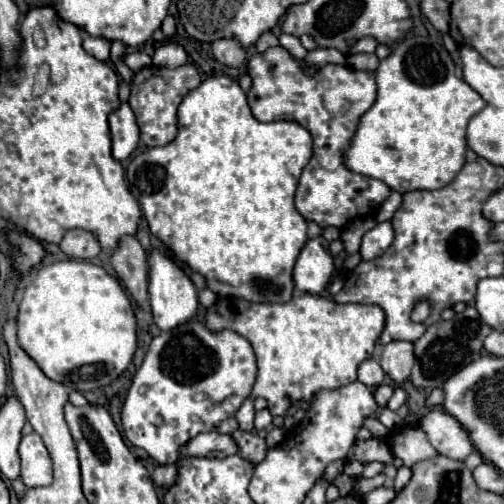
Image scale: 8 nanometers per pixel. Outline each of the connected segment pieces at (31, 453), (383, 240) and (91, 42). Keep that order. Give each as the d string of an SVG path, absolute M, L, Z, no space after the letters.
M31 432L21 438L19 444L21 456L21 480L25 486L47 486L53 480L51 456L37 432Z
M381 222L375 228L371 228L369 232L365 232L359 254L363 260L373 260L373 258L381 256L391 246L391 242L393 242L391 222Z
M85 34L85 36L83 36L83 48L85 48L87 54L95 56L97 60L103 60L103 62L109 60L109 48L111 48L111 42L109 42L107 38L97 38L97 36Z

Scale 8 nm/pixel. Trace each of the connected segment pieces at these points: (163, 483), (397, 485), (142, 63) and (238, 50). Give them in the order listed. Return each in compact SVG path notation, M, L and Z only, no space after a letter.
M173 464L173 466L157 466L157 468L153 470L153 480L155 480L161 488L169 488L169 486L175 482L175 474L177 474L175 464Z
M401 466L401 468L397 470L395 482L393 482L393 490L395 490L395 492L399 492L399 490L409 482L409 478L411 478L411 470L409 470L407 466Z
M145 52L125 54L125 56L123 56L123 62L125 62L133 72L137 72L137 70L141 70L141 68L145 68L145 66L151 66L151 58L149 58Z
M221 38L213 42L213 56L225 64L227 68L243 68L245 66L245 50L235 38Z

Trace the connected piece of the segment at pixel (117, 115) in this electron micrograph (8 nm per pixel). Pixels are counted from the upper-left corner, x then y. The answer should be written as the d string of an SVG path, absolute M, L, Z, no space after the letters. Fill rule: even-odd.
M121 104L115 112L109 114L111 130L111 154L115 160L125 160L137 148L139 128L135 124L133 110L129 104Z

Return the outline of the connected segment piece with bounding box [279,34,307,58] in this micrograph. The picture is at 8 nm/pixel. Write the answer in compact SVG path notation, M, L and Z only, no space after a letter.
M281 34L279 36L279 46L283 46L287 52L291 52L295 58L297 56L305 56L307 54L307 50L299 44L299 38L295 38L295 36L287 36L287 34Z

